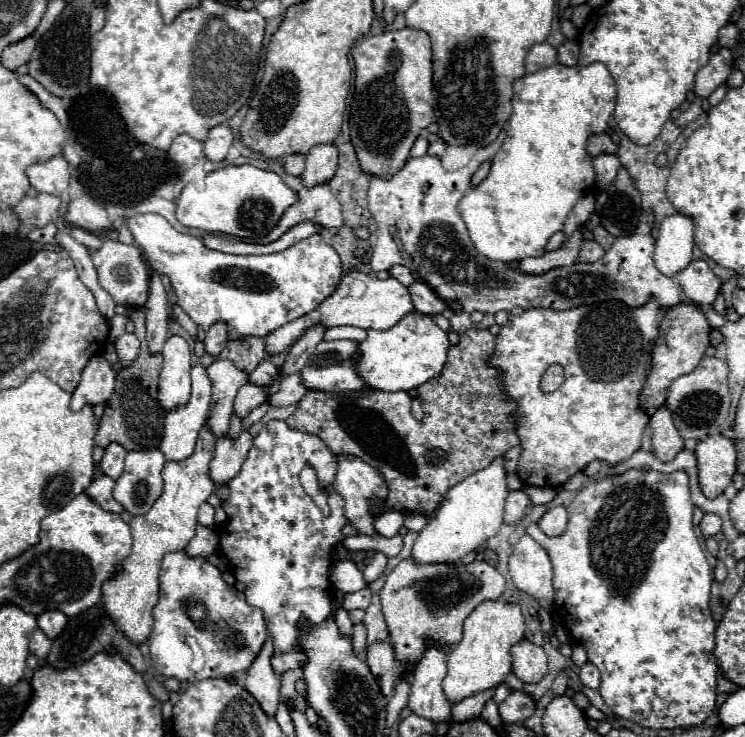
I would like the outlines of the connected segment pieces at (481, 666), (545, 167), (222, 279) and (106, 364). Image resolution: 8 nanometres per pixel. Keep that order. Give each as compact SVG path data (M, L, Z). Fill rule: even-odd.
M485 600L465 620L463 640L449 650L447 676L443 678L445 696L459 696L459 700L495 688L511 672L511 646L525 638L525 616L517 604Z
M599 62L589 66L553 64L533 74L525 74L513 82L513 112L507 122L507 138L495 154L487 178L471 188L459 202L459 214L465 220L475 248L489 260L515 262L529 256L541 256L547 240L563 230L563 222L579 198L595 186L593 158L587 154L587 140L607 130L615 110L617 84Z
M159 214L133 216L125 220L125 224L145 256L159 266L161 274L169 276L171 288L177 296L177 304L183 308L183 312L203 330L207 330L217 320L223 320L229 326L229 338L267 336L283 324L293 322L297 316L305 316L305 312L315 310L321 300L331 296L341 278L341 260L321 234L313 234L283 252L263 256L233 256L205 248L199 238L177 232Z
M101 354L91 356L79 386L73 392L71 410L79 410L85 404L105 404L115 388L115 374L117 372L109 360L105 360Z

